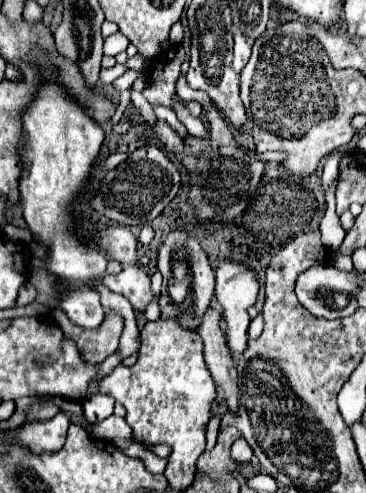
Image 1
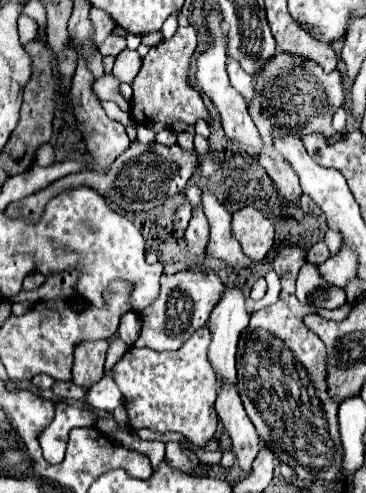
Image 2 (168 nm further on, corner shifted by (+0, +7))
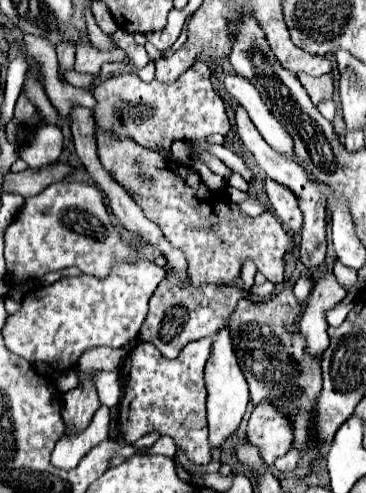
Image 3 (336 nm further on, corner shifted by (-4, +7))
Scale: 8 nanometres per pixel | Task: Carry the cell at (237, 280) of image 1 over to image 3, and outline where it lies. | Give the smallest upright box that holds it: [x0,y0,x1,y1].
[205,322,249,448]

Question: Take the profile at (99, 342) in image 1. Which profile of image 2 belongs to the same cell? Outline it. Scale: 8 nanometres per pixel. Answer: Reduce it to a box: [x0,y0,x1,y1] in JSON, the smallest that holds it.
[71,340,107,408]

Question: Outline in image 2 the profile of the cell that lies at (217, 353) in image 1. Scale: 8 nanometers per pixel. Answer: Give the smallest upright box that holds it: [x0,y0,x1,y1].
[215,386,259,474]

